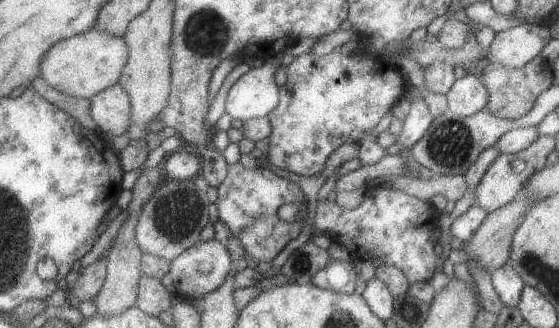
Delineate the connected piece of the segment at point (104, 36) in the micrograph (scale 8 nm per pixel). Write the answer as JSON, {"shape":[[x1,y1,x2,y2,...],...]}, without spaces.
{"shape":[[93,26,85,33,54,43,41,58,40,77,65,95,87,99,118,83,127,58,128,45,123,37]]}

